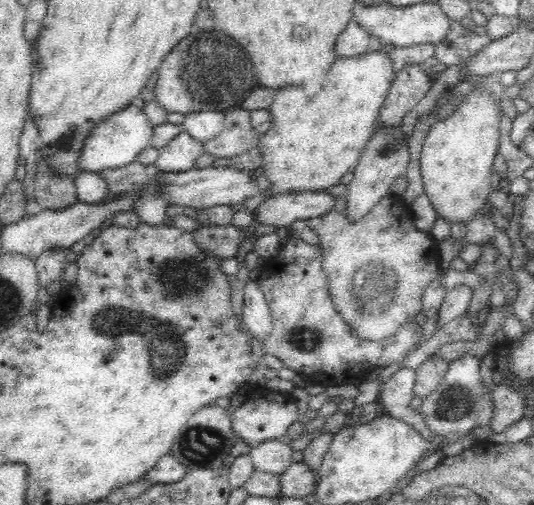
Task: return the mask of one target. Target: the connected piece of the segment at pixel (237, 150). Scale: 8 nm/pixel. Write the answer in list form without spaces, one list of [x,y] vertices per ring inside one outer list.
[[[239,107],[234,110],[224,112],[223,129],[213,139],[202,144],[202,151],[219,157],[233,157],[258,145],[260,136],[255,132],[251,123],[250,111]]]

